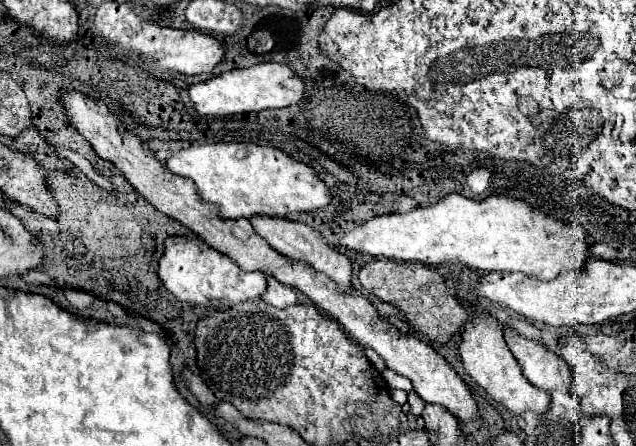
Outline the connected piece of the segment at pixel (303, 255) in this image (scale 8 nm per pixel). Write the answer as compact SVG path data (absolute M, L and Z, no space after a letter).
M251 216L249 222L253 224L255 232L261 238L265 238L269 242L269 246L275 248L277 252L281 252L283 256L287 256L291 260L309 262L317 272L327 274L333 282L337 282L337 286L343 292L351 290L351 262L347 260L347 256L343 252L331 248L319 230L315 230L303 222L291 222L291 220L279 218L279 216Z

